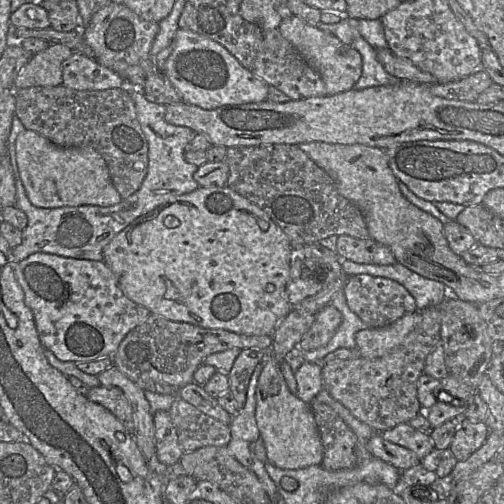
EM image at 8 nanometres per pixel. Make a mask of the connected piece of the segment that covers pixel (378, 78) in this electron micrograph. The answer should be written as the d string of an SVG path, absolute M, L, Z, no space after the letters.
M357 37L351 44L362 56L362 74L354 89L361 90L375 86L394 85L400 80L386 72L377 59L376 49L363 37Z

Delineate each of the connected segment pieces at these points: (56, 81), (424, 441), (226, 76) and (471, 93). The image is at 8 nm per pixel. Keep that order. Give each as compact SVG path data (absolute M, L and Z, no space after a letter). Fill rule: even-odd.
M50 44L46 50L35 54L21 69L14 80L14 90L62 86L62 63L73 54L65 45Z
M401 423L392 429L381 432L382 437L394 444L412 450L422 461L434 456L434 443L429 432L415 429L410 423Z
M178 29L165 74L183 102L205 110L258 103L268 99L269 84L244 68L221 44L195 32Z
M482 69L475 73L444 84L422 84L434 96L448 99L475 102L477 97L493 84L492 79Z

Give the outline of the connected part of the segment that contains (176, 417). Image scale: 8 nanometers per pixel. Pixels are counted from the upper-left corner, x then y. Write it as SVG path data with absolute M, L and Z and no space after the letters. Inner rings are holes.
M176 396L169 413L185 453L205 446L227 446L230 442L230 425L208 416L180 397Z

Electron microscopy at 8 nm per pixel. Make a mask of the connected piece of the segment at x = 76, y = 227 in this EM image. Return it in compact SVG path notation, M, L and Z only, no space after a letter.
M129 86L128 93L135 104L138 122L148 142L148 170L140 188L113 206L82 205L58 208L34 206L27 197L16 161L16 140L26 128L16 116L13 118L7 148L16 186L15 205L28 218L27 226L22 230L22 242L11 251L14 264L37 252L103 261L103 248L132 221L200 187L194 179L198 166L188 163L184 158L188 143L197 133L190 128L168 123L165 119L166 107L148 101L139 89Z

